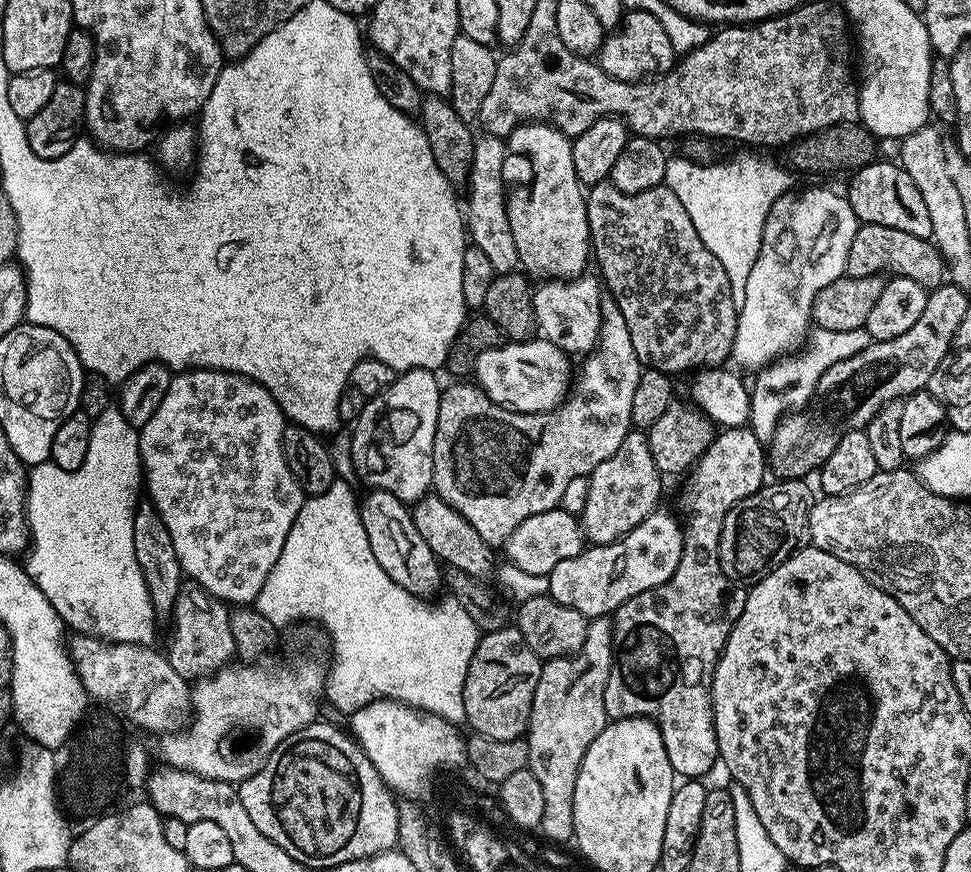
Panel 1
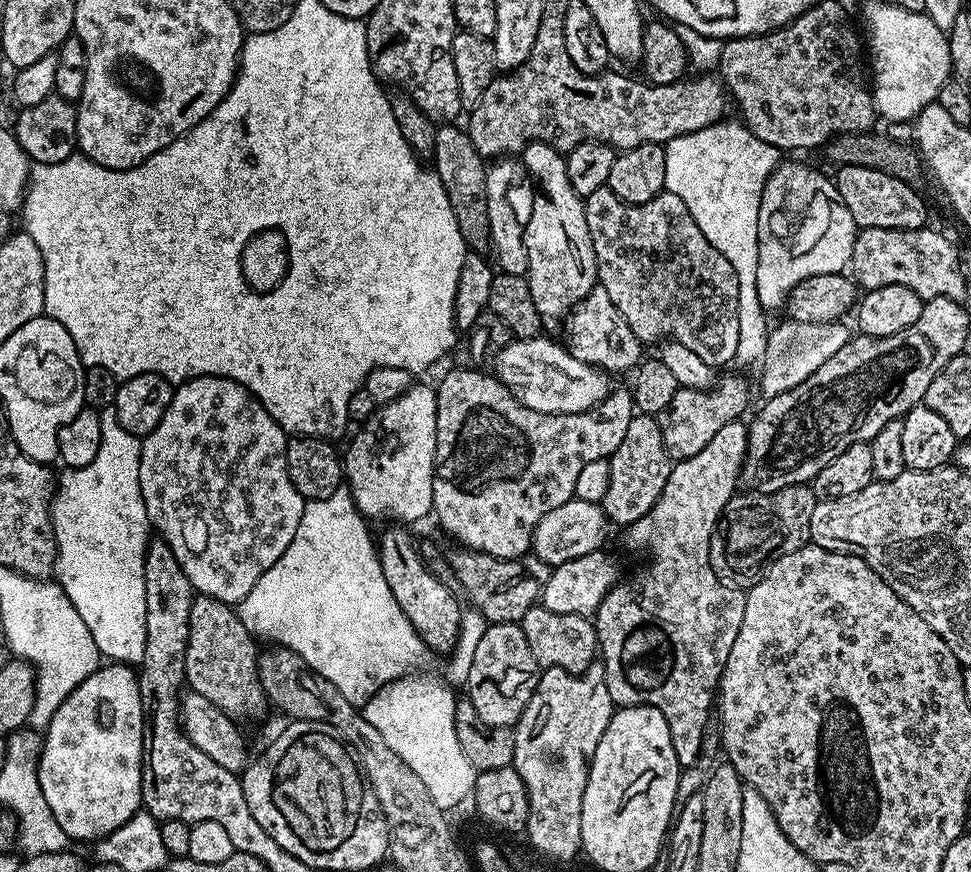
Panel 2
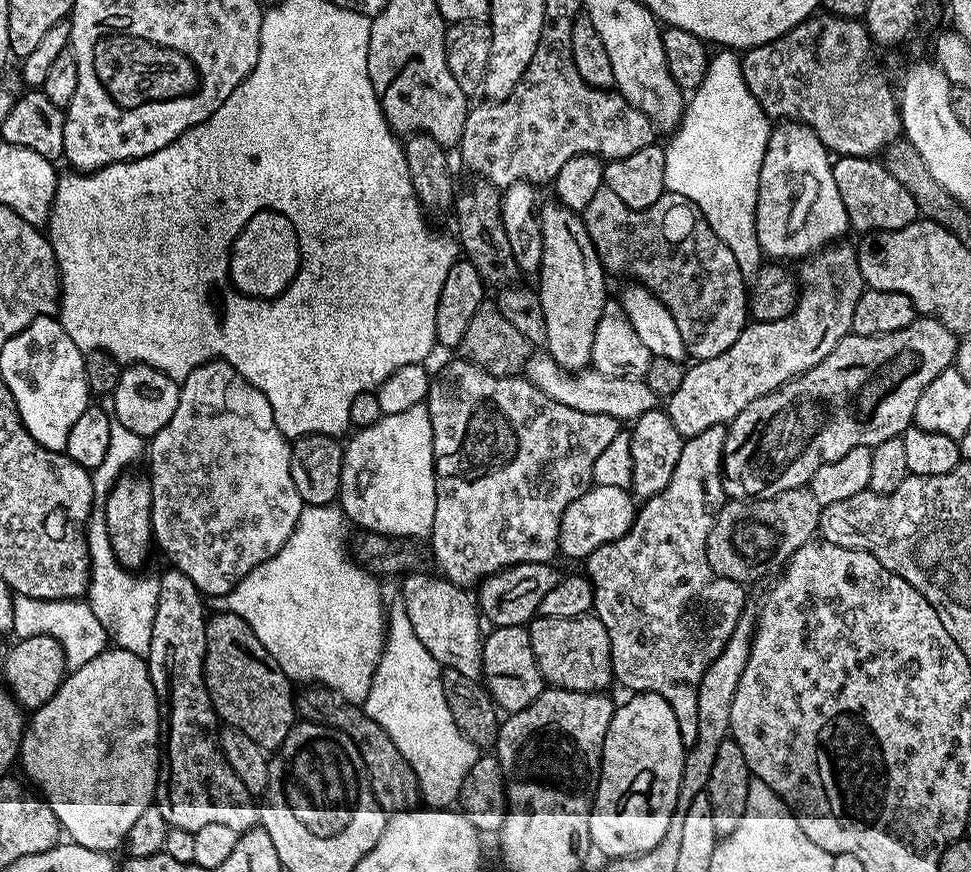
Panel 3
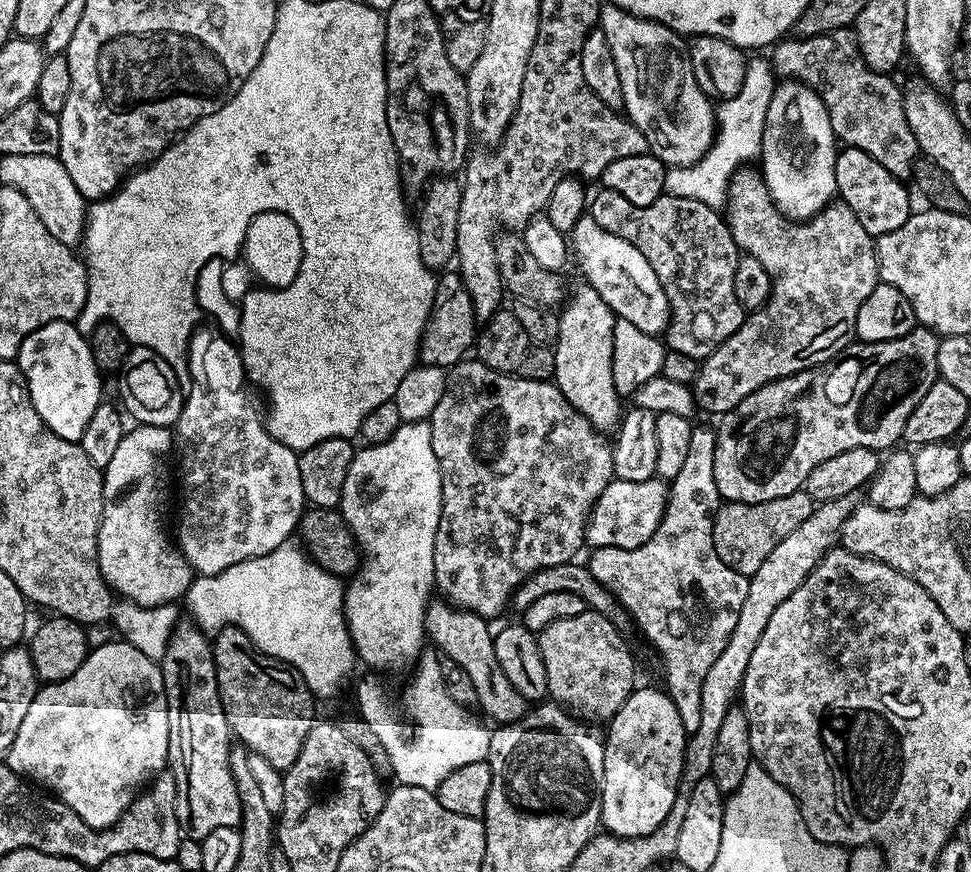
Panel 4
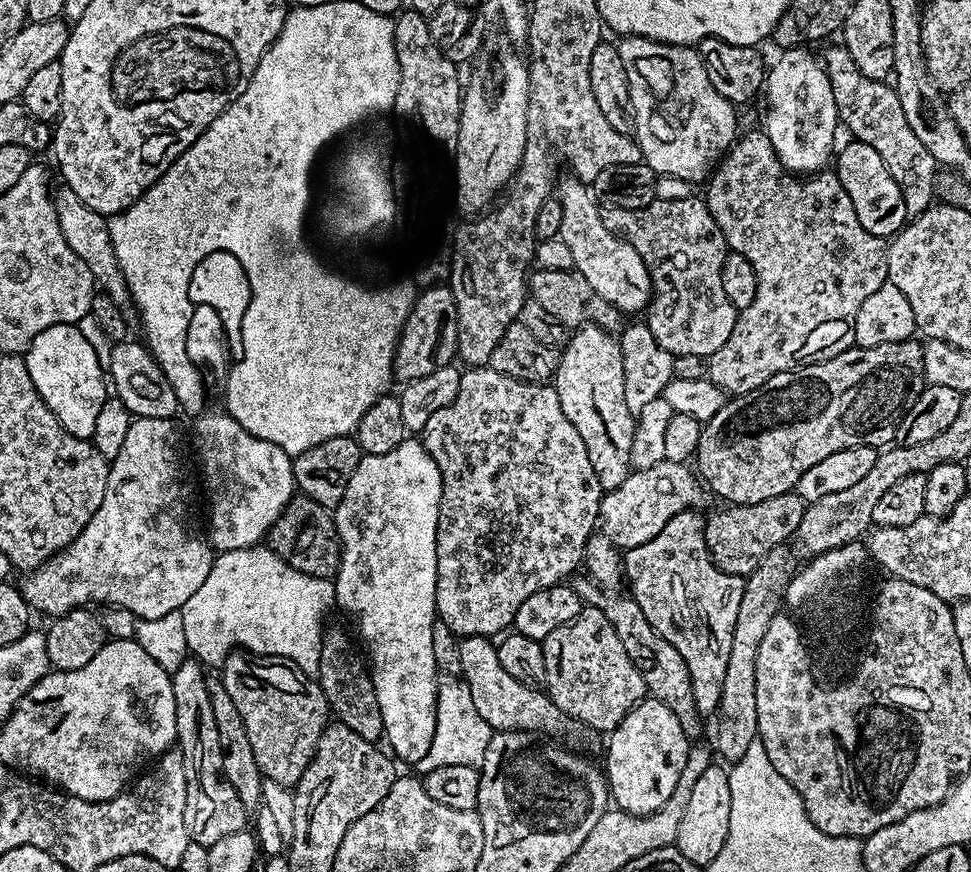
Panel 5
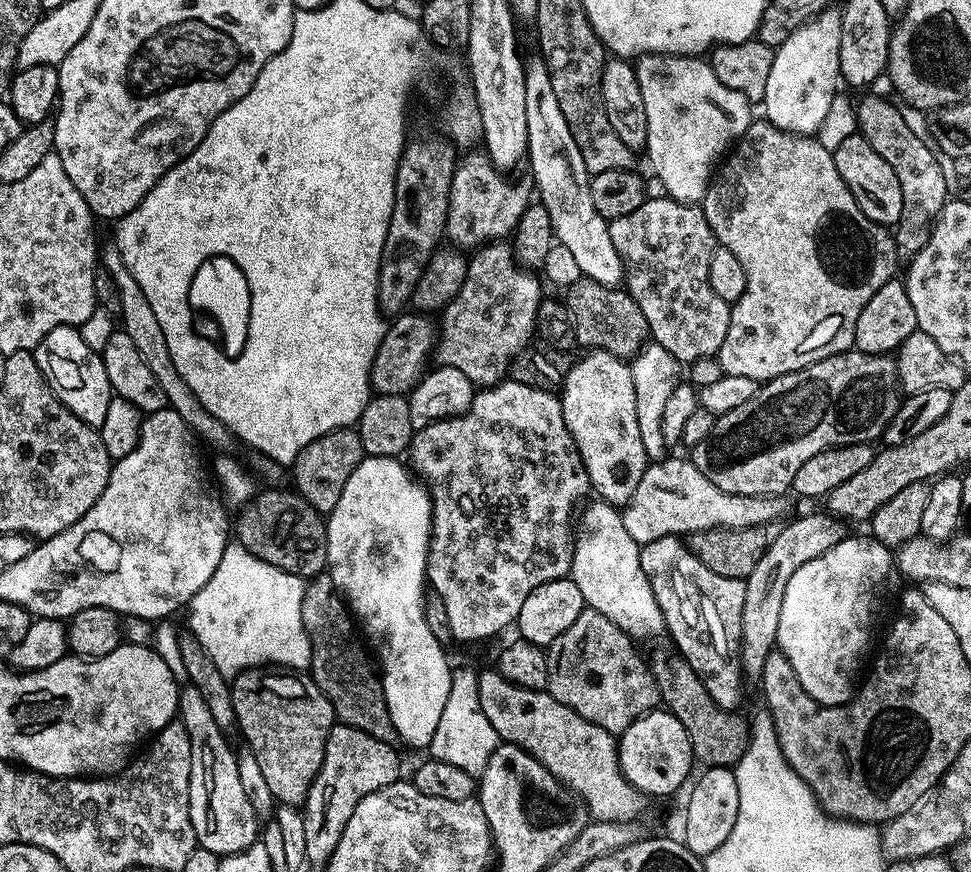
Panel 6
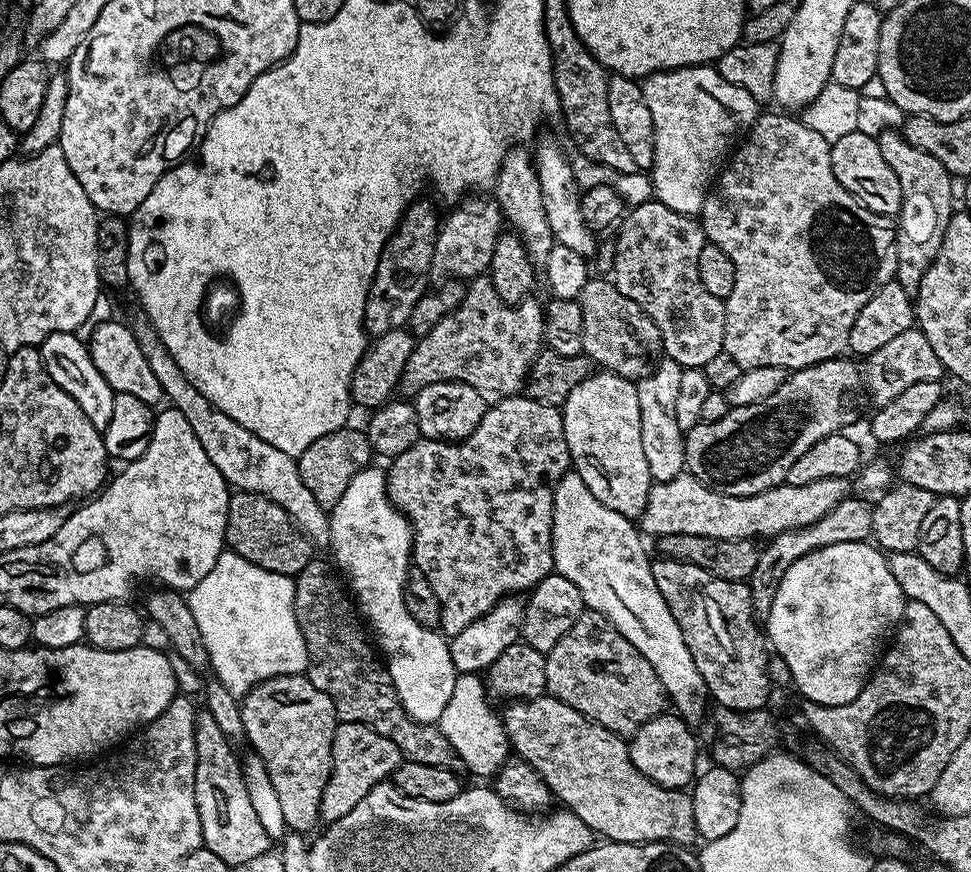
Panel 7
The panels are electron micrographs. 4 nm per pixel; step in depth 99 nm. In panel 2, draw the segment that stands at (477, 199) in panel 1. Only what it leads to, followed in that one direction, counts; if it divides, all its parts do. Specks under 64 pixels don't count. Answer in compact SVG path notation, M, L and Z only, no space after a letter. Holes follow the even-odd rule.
M500 158L496 165L488 168L486 178L486 210L488 211L488 238L490 252L497 269L506 274L518 274L527 277L528 251L524 241L524 227L534 210L534 198L537 193L529 190L524 196L524 204L512 204L512 195L516 192L516 179L522 176L522 164L516 158Z

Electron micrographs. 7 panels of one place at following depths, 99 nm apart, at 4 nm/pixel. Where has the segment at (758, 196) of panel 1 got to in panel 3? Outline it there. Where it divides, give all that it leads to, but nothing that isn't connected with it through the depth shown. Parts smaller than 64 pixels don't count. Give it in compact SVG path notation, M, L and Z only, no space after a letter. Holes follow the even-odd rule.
M719 49L709 59L707 74L703 78L703 82L697 87L689 97L687 104L685 105L684 117L680 122L679 127L671 135L672 139L669 144L665 145L666 163L665 163L665 189L669 192L682 194L683 197L691 201L692 204L699 206L702 210L703 216L706 217L711 229L717 234L718 238L722 242L726 242L730 250L733 251L734 256L738 259L739 269L742 270L746 278L754 276L757 270L764 262L764 255L761 250L760 243L757 240L756 230L756 208L757 208L757 196L758 190L760 189L760 178L762 160L765 158L765 150L769 142L769 134L772 129L771 117L765 114L762 110L761 104L758 102L754 94L750 92L749 86L746 84L743 59L741 55L735 49Z

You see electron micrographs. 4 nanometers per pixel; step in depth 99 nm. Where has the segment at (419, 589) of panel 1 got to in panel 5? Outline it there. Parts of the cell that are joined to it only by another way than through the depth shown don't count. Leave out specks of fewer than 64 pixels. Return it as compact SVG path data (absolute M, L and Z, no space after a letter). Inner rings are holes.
M466 636L458 643L458 654L462 654L462 670L460 676L470 686L470 698L474 698L474 706L482 718L497 732L535 732L547 734L552 738L572 736L581 731L579 720L567 716L548 697L547 691L531 688L518 678L510 678L506 670L502 670L502 662L498 662L496 644L486 636Z

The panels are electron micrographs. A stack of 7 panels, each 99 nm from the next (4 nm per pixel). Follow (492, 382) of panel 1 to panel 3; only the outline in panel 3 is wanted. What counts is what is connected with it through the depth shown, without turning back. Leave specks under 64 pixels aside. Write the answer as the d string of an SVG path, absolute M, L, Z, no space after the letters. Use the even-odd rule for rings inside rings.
M533 354L526 361L526 378L538 390L542 390L554 402L562 402L562 406L570 406L574 410L582 410L590 414L606 414L621 422L635 422L640 415L655 409L658 397L652 393L650 386L642 379L610 378L595 370L568 372L554 358L547 354Z

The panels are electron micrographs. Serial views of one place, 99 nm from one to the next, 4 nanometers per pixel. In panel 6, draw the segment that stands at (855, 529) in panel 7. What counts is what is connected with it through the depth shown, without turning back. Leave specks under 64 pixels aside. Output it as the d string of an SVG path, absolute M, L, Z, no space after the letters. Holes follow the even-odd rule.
M821 512L800 516L797 520L790 521L781 532L777 531L766 554L758 558L758 566L754 566L754 570L750 570L750 574L744 580L746 599L742 602L740 668L744 671L745 681L759 681L762 666L766 666L766 658L776 648L778 618L782 614L782 597L786 595L786 585L790 582L790 578L794 578L794 570L826 554L826 550L838 546L838 542L844 540L845 529L840 529L841 525L835 519Z

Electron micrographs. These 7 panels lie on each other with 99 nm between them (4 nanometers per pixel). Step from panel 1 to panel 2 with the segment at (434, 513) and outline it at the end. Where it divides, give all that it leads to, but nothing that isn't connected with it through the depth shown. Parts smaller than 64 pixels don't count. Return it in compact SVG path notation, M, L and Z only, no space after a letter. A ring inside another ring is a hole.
M463 546L450 550L447 557L462 583L465 597L470 598L473 609L480 612L487 623L519 623L526 612L537 605L542 591L541 581L527 574L521 561L498 559Z

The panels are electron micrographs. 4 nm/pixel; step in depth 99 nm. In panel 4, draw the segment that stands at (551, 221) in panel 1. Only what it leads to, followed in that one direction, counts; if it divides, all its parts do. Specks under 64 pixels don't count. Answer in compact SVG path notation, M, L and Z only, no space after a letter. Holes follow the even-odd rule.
M581 283L581 288L576 293L567 297L566 303L559 309L558 334L554 345L554 383L560 389L560 393L592 423L597 432L608 434L619 425L622 419L622 398L616 392L614 386L614 326L617 316L612 312L610 306L598 296L588 283Z

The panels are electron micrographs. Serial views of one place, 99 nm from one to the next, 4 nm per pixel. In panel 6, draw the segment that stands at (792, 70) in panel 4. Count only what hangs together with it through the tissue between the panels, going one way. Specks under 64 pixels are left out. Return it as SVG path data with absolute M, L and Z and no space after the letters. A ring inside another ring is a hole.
M864 96L860 104L858 100L855 110L859 135L864 136L866 142L870 142L870 146L874 146L874 150L878 150L878 154L882 154L886 162L890 162L894 174L898 174L904 209L900 215L900 223L894 228L896 247L901 253L914 254L922 250L936 217L950 199L948 180L944 177L943 166L940 165L941 157L923 135L920 137L908 125L907 118L890 101L883 100L880 96Z

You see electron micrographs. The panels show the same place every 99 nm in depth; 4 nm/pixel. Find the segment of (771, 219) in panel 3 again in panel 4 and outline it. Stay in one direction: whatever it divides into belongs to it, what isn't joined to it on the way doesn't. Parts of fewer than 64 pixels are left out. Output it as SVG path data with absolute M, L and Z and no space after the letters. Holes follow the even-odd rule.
M785 79L777 83L766 113L758 164L761 164L766 190L783 216L803 222L833 203L837 195L834 174L837 151L838 141L830 126L830 114L816 91L799 80Z

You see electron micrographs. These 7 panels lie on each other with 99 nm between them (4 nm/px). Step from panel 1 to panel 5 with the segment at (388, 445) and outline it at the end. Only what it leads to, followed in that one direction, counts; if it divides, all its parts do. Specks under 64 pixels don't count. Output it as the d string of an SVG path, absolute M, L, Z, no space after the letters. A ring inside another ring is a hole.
M405 438L390 454L361 455L358 470L350 477L350 486L342 502L334 509L340 565L334 577L335 607L352 619L368 647L372 685L384 723L383 739L397 761L419 765L434 742L436 729L436 685L434 662L434 622L436 615L436 531L442 502L442 474L416 438Z

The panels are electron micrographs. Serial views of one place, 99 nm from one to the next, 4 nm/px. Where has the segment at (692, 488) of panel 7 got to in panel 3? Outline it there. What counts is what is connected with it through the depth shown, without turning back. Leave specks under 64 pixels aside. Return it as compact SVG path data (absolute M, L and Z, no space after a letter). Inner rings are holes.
M595 485L582 494L562 514L560 523L559 555L569 556L572 560L587 561L588 555L606 542L622 538L632 529L638 511L637 501L627 488L618 486Z

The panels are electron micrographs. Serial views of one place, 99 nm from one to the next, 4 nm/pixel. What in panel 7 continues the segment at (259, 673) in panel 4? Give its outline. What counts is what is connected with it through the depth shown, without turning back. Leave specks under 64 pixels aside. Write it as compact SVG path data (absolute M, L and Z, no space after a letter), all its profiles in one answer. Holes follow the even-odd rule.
M301 674L263 680L252 687L239 703L247 743L252 743L251 751L266 766L266 774L270 774L274 794L278 794L278 802L282 805L285 829L308 834L320 820L322 794L332 773L332 739L338 723L334 702L326 694L322 694L322 690L318 690L318 686L314 686L307 675Z

